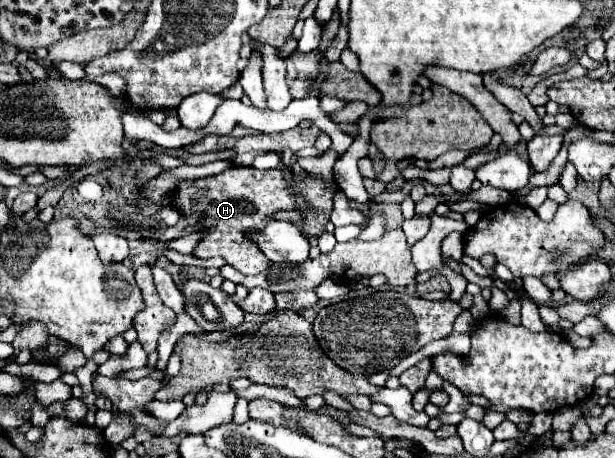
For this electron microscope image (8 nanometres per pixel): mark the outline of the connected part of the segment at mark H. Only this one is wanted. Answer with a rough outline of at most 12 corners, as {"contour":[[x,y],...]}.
{"contour":[[279,169],[183,181],[175,207],[245,275],[271,265],[245,237],[297,209]]}

